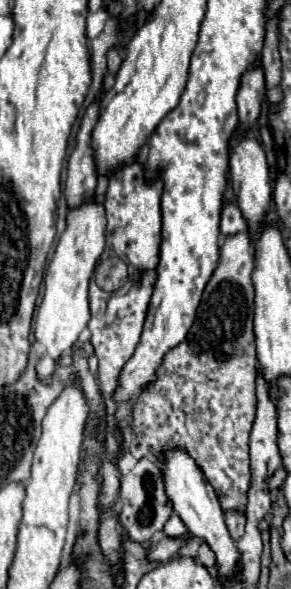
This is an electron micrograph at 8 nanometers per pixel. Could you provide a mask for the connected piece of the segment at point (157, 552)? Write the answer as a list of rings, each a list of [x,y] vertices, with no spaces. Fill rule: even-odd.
[[[182,534],[182,536],[174,536],[174,538],[170,538],[170,536],[162,536],[162,538],[158,538],[158,540],[150,540],[148,544],[146,544],[146,548],[148,548],[148,554],[146,554],[146,560],[148,562],[166,562],[166,560],[170,560],[170,558],[174,558],[176,556],[176,552],[188,542],[188,534]]]

